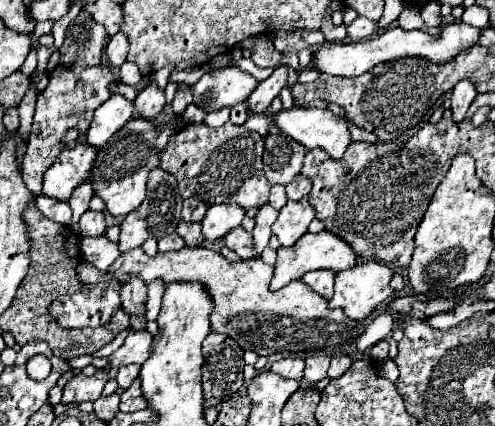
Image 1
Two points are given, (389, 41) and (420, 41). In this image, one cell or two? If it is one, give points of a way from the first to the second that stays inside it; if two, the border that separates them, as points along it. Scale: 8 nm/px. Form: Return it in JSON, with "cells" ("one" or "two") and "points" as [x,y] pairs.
{"cells":"one","points":[[405,45]]}

